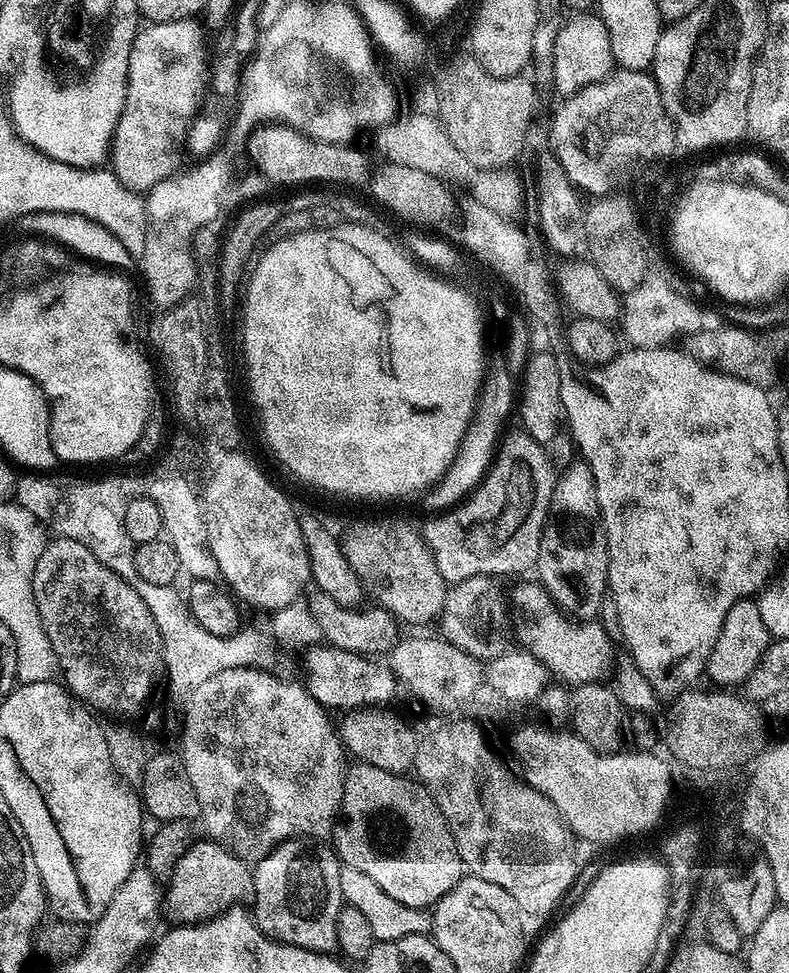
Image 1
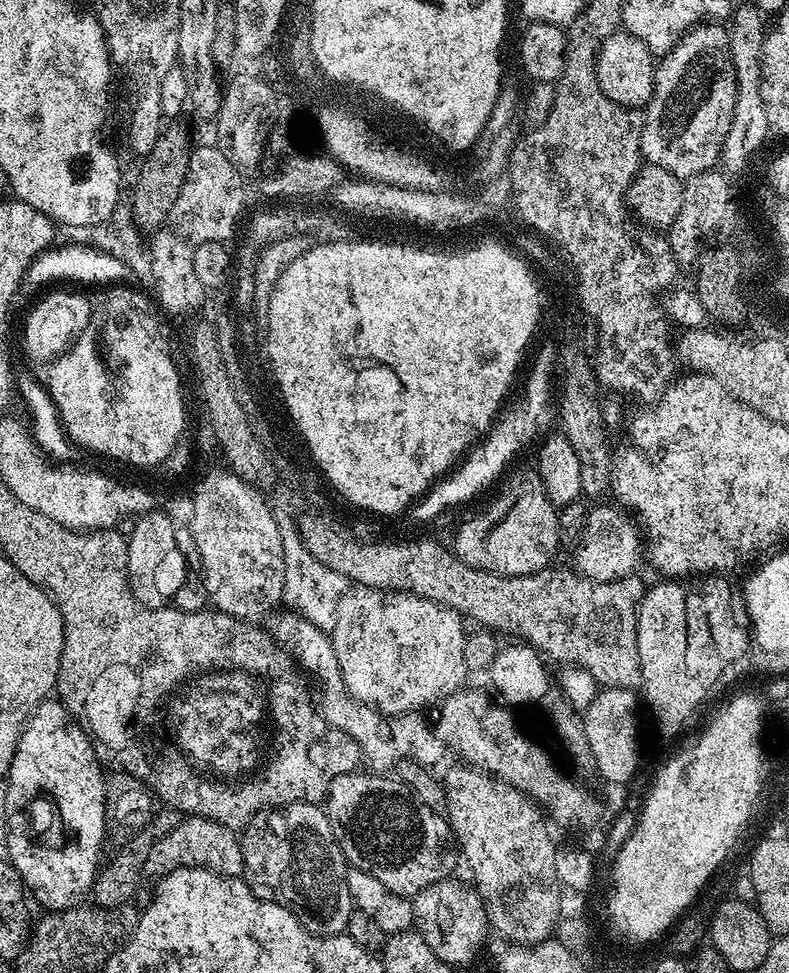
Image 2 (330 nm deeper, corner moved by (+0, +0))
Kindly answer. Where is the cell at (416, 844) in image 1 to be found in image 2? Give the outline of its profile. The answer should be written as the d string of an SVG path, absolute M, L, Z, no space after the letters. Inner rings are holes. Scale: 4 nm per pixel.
M368 770L331 777L326 811L345 861L378 878L394 894L411 898L418 890L449 879L455 873L452 871L456 860L458 864L458 852L447 819L425 804L416 803L395 779L388 778Z

